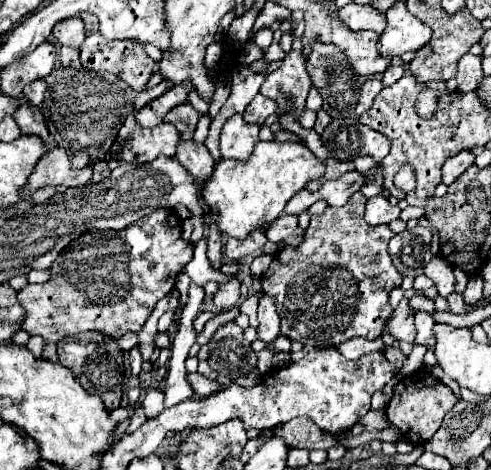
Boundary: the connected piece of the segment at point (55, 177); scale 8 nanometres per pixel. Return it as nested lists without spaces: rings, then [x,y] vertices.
[[[51,147],[35,165],[33,173],[29,175],[25,187],[19,189],[19,201],[27,201],[33,191],[41,187],[77,187],[91,181],[91,167],[85,167],[81,171],[71,171],[71,163],[67,153],[61,147]]]

